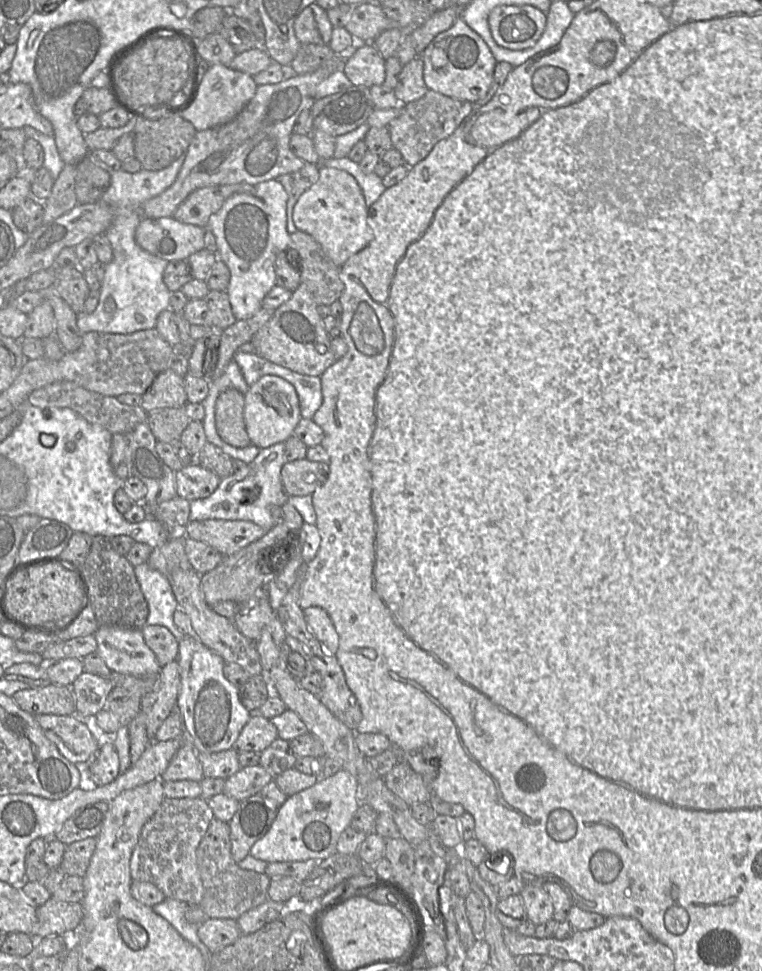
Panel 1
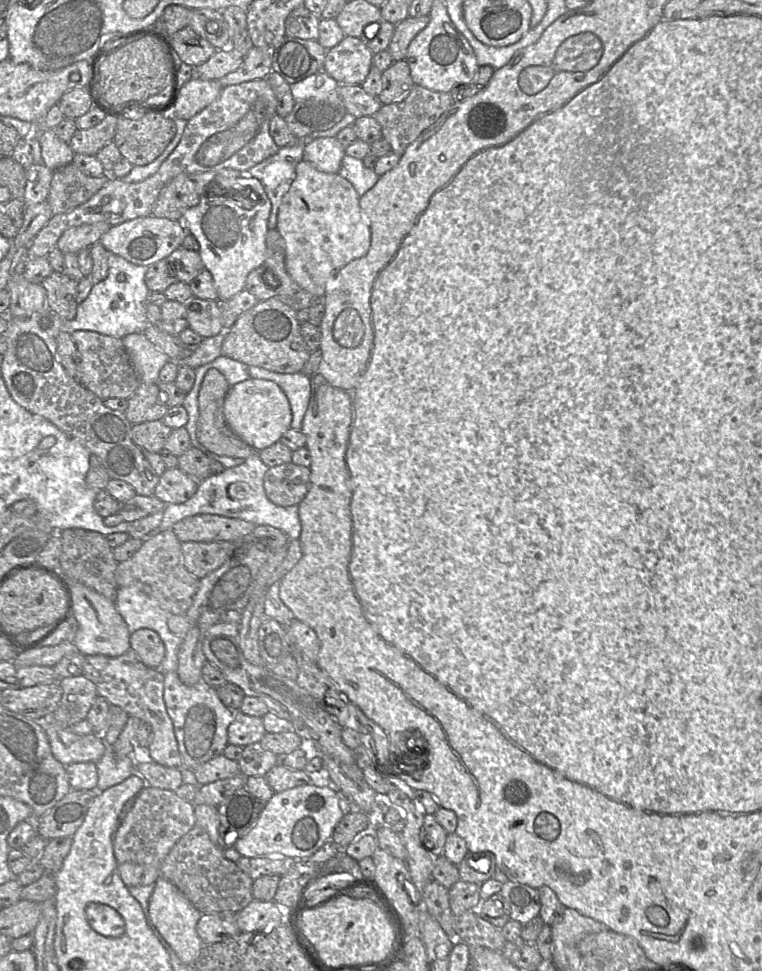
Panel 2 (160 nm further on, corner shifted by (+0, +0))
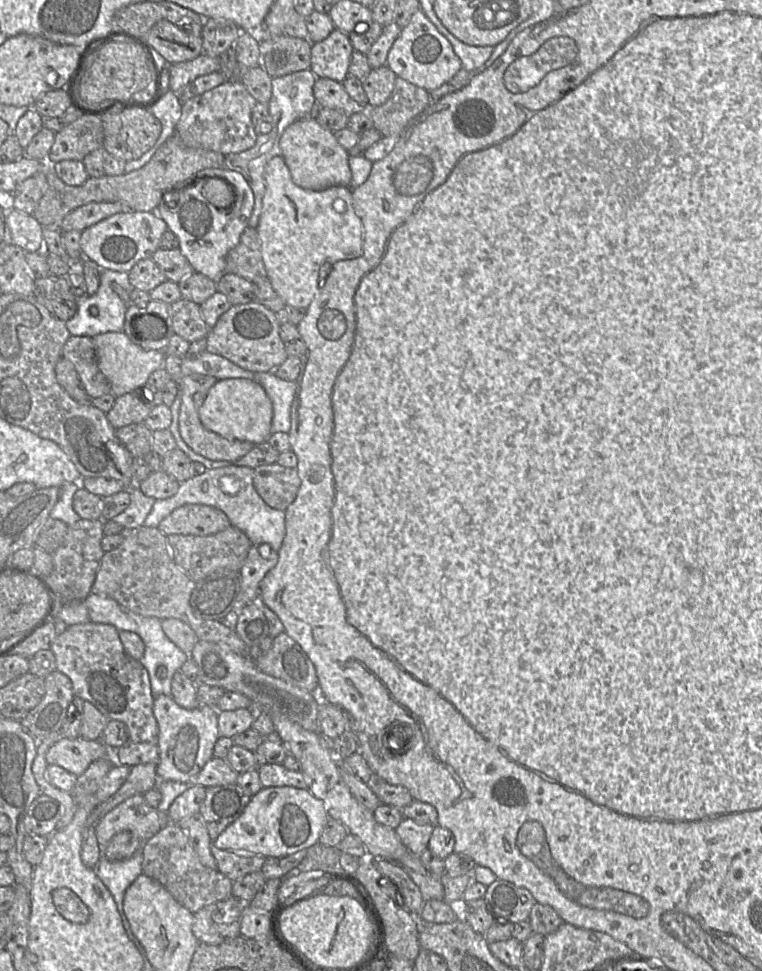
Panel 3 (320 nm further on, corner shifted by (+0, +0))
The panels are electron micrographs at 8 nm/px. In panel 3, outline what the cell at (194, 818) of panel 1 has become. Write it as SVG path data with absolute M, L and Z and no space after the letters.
M140 794L126 799L103 816L95 827L95 835L104 855L104 849L107 844L112 837L119 832L132 832L140 839L141 845L142 842L145 843L169 823L171 822L168 818L167 812L162 812L157 808L149 806L145 801L144 796Z

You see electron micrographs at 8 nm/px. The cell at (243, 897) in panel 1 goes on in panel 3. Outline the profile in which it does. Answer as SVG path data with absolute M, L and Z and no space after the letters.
M169 823L143 843L142 855L142 874L160 882L193 914L206 905L232 897L233 881L217 869L204 866L188 834L175 823Z

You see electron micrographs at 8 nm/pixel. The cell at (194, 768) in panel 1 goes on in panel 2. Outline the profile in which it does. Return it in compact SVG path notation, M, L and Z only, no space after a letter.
M130 649L118 657L86 656L82 675L95 684L99 696L106 698L110 704L123 709L129 717L139 718L150 726L153 739L145 751L147 758L166 767L182 768L182 758L173 723L164 702L164 675L161 672L147 667Z

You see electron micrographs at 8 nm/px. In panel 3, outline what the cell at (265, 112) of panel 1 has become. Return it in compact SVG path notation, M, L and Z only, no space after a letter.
M241 81L225 82L182 103L176 134L189 147L210 149L223 155L248 150L258 136L251 118L257 102Z

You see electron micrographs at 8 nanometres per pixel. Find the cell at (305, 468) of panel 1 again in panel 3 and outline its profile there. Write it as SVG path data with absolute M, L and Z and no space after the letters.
M275 462L254 468L253 485L266 505L286 510L295 500L301 480L296 468Z

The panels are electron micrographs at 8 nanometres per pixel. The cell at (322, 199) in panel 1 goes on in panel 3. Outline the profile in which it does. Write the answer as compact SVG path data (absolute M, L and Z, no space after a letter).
M281 156L271 158L265 167L266 191L262 199L259 223L261 252L267 276L286 307L308 308L323 288L324 277L337 260L361 256L363 225L353 206L351 187L332 186L324 190L308 190L297 186Z

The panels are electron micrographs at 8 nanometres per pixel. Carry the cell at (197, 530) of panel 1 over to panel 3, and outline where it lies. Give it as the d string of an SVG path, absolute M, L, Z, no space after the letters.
M185 504L173 510L157 526L167 535L207 536L231 526L227 515L213 506Z

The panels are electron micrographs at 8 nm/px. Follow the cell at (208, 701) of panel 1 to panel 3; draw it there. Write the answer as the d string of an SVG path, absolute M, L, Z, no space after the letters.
M158 695L154 699L153 713L159 728L157 746L159 761L156 774L159 780L190 783L202 767L213 757L213 749L220 737L219 711L210 706L188 710L180 707L172 696Z

